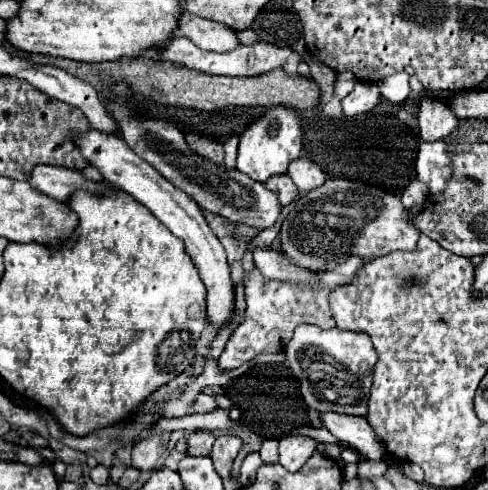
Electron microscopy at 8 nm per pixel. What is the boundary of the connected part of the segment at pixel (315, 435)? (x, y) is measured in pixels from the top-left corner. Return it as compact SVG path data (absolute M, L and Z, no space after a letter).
M302 426L298 429L294 429L291 434L311 437L319 442L331 443L338 446L342 445L342 442L333 436L325 427L312 428L309 426Z

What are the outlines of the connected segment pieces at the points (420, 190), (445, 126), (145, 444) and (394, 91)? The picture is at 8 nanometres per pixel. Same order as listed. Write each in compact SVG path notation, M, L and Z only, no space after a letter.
M412 181L404 193L402 193L402 203L406 209L412 209L416 203L422 203L428 195L428 187L424 187L424 183L418 183L418 181Z
M422 97L420 101L420 138L422 141L436 141L452 133L460 119L452 115L452 111L446 111L446 105L432 101L428 97Z
M170 431L166 433L160 433L160 435L148 435L144 439L140 439L134 449L132 449L132 463L142 471L152 471L162 455L166 453L166 445L170 441Z
M400 71L400 73L394 73L386 79L382 79L378 83L382 95L390 101L390 103L404 103L410 95L410 81L408 81L408 73L406 71Z

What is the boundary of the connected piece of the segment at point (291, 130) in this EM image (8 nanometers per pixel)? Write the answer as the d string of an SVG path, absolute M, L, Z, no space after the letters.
M272 107L264 117L254 121L242 135L238 145L236 169L258 183L266 183L274 175L284 175L288 163L302 153L302 125L300 117L290 107Z

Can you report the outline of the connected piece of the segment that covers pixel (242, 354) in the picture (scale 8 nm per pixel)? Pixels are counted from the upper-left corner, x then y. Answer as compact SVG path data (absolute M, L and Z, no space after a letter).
M350 257L346 263L336 265L334 269L324 269L318 273L318 281L306 281L306 283L292 283L292 281L278 281L264 277L256 267L242 279L244 285L244 299L246 299L246 315L240 327L234 331L234 335L228 339L224 353L218 359L220 371L238 369L240 365L248 363L260 353L278 353L284 351L288 341L292 339L292 333L302 323L312 323L322 329L336 327L336 321L332 319L330 311L330 293L340 287L348 285L364 261L360 257Z

